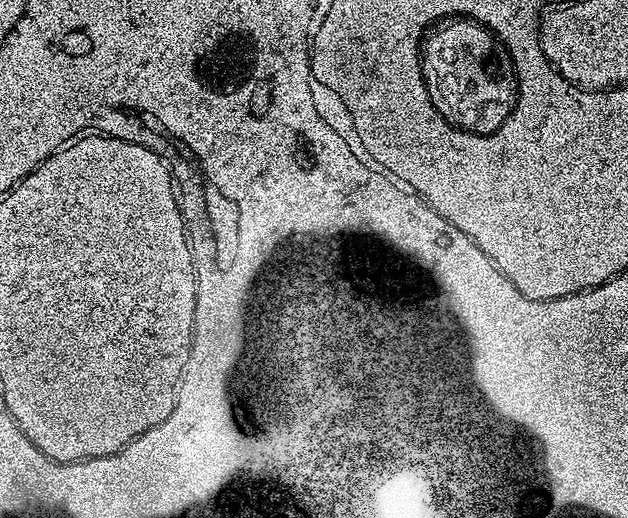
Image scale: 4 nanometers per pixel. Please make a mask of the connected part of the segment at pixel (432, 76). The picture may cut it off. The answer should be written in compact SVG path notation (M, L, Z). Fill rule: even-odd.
M452 18L433 27L420 45L420 69L433 106L457 129L488 136L517 111L516 70L508 51L475 20Z

